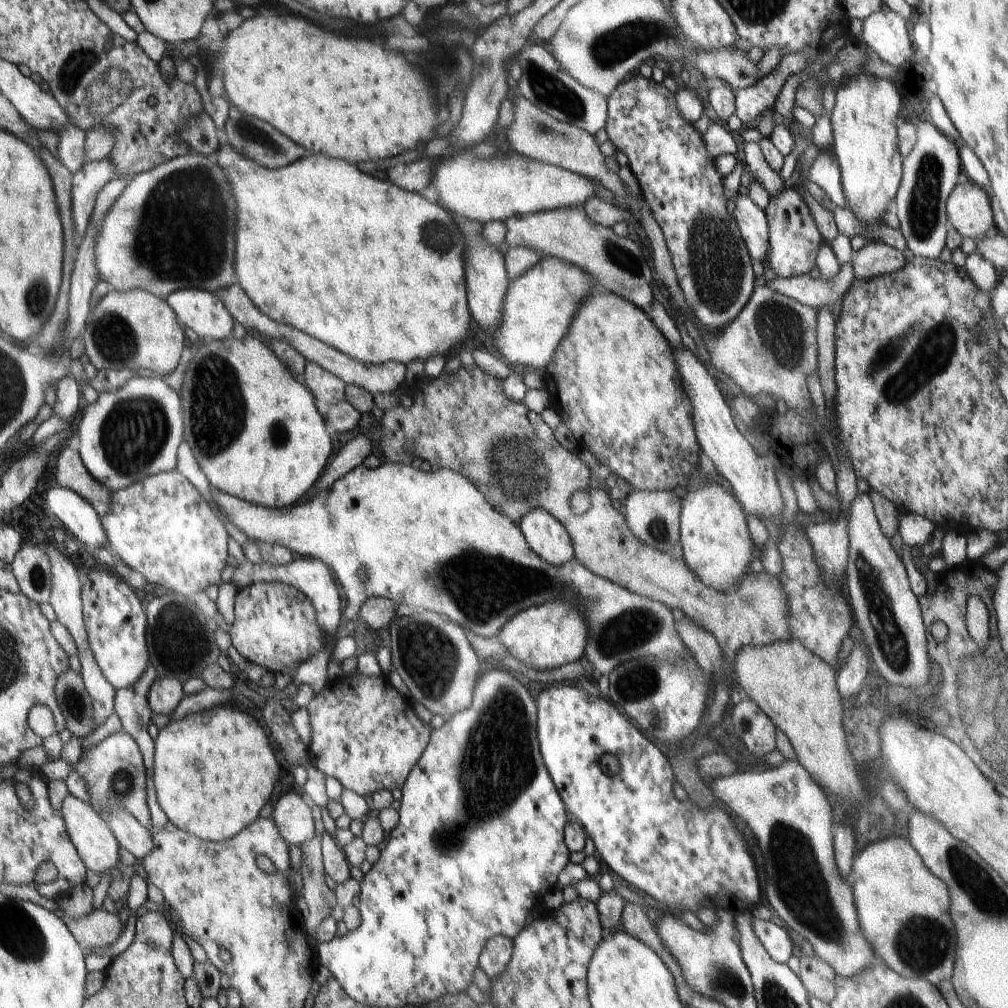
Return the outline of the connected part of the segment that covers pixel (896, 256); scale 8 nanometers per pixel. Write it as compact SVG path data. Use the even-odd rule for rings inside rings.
M868 239L861 249L853 254L855 280L872 280L884 274L892 274L904 266L906 259L900 251L882 242Z

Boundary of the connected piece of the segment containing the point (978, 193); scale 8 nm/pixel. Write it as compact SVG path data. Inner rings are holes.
M974 182L956 185L947 198L949 223L963 238L978 240L994 225L994 205L984 190Z

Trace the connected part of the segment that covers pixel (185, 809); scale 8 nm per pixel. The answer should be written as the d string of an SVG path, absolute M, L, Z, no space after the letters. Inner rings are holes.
M224 704L224 706L218 706L209 708L205 712L197 712L192 716L186 716L182 720L176 720L176 722L160 722L160 729L158 736L154 738L154 786L156 787L156 800L160 808L164 811L164 814L168 817L170 827L183 830L184 832L193 834L198 838L205 841L221 841L227 838L232 838L235 834L238 834L244 828L250 826L252 822L258 820L260 810L270 802L274 785L279 780L280 770L282 770L284 764L278 761L275 756L274 748L270 743L270 736L266 734L258 720L252 717L246 712L240 711L236 707L230 704Z

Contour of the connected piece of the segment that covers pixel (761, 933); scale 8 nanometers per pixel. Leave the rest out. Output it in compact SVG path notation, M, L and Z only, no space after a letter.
M755 917L752 918L752 928L770 958L778 964L787 964L794 948L791 932L786 927L780 927L774 922L766 922Z

